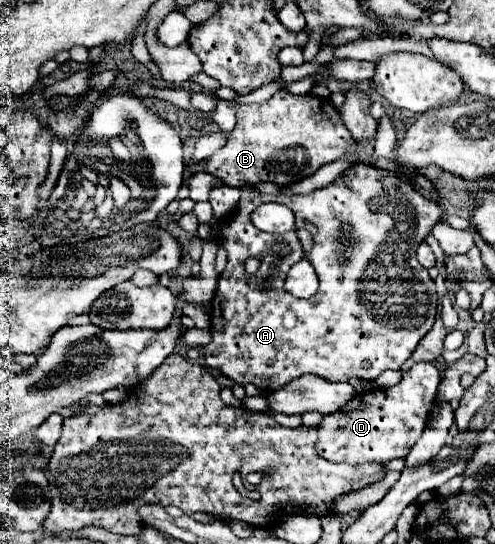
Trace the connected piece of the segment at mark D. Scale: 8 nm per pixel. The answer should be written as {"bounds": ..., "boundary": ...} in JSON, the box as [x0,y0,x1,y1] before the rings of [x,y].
{"bounds":[316,362,440,466],"boundary":[[[420,362],[404,374],[400,384],[354,396],[344,408],[328,414],[320,422],[316,444],[318,454],[332,462],[346,462],[354,466],[364,462],[384,464],[394,458],[404,458],[428,424],[438,384],[440,370],[432,362]]]}

